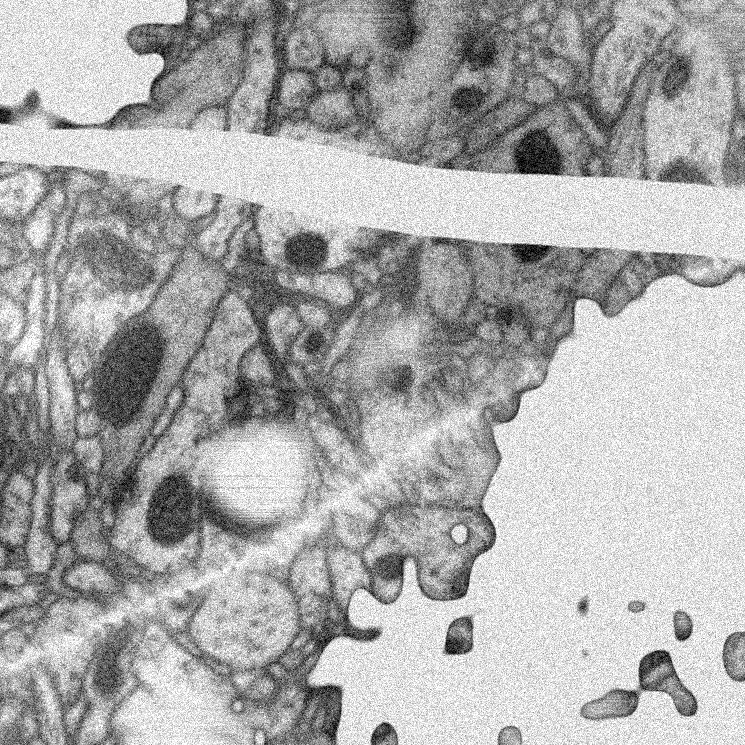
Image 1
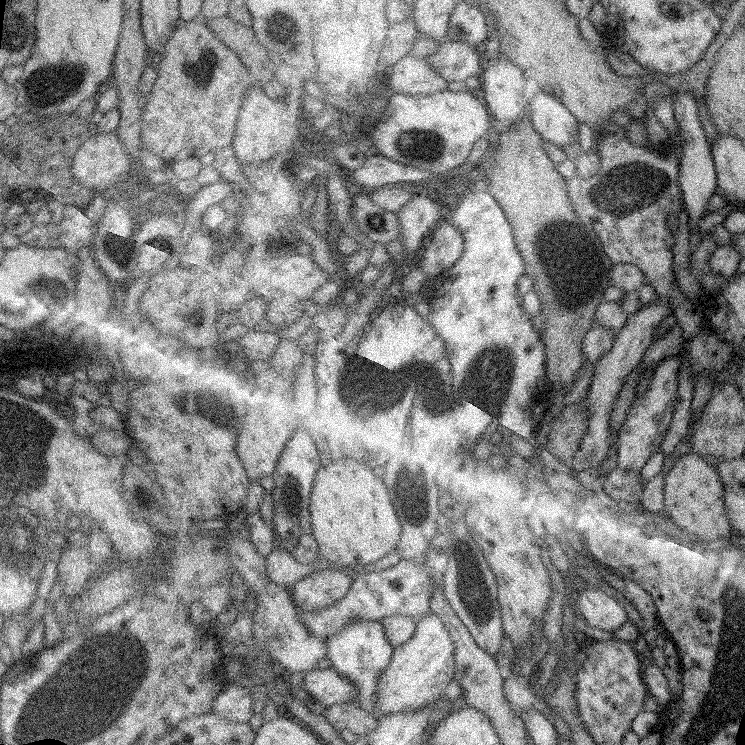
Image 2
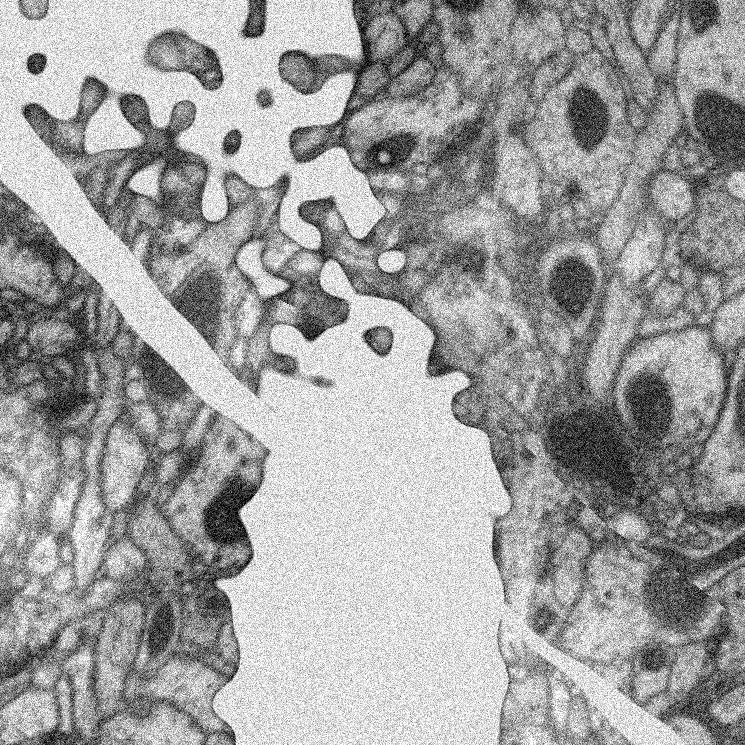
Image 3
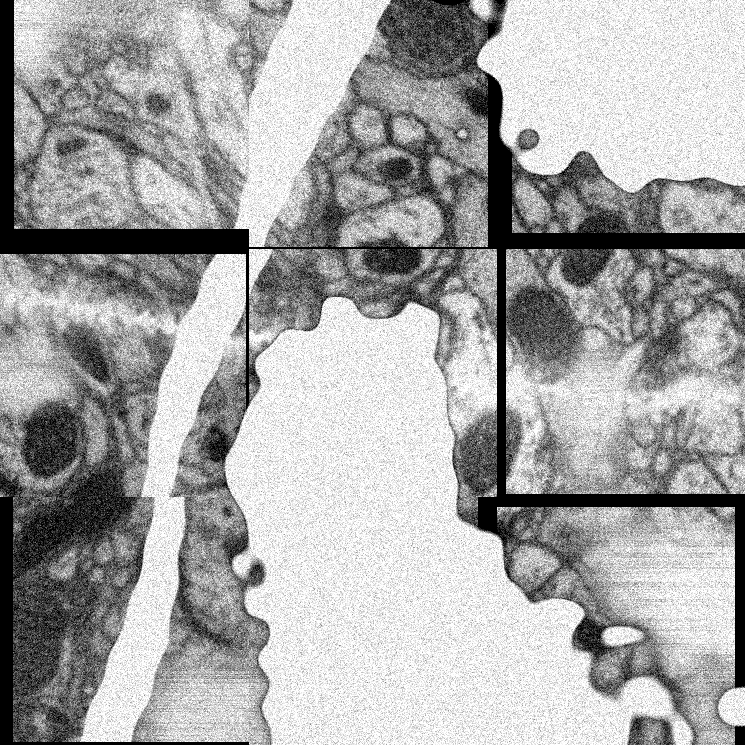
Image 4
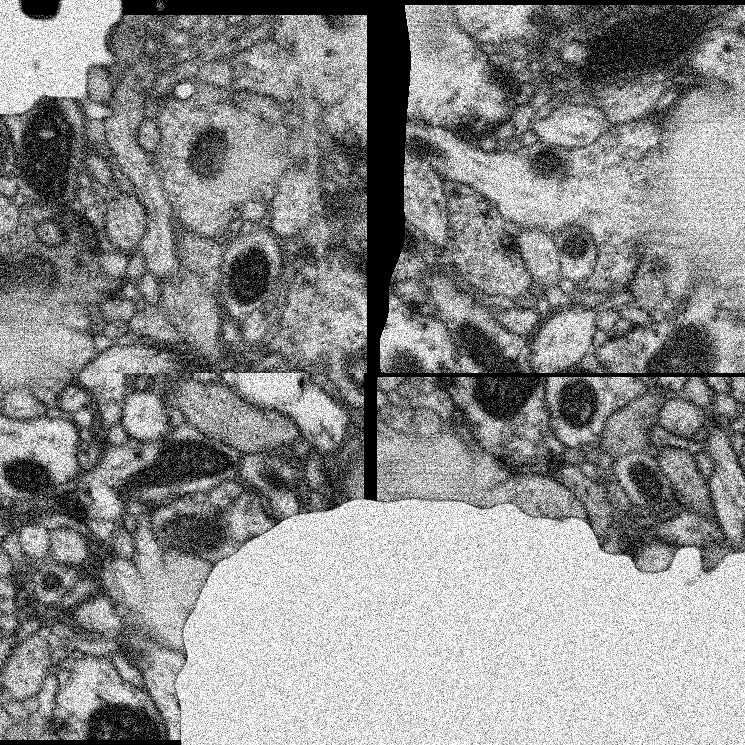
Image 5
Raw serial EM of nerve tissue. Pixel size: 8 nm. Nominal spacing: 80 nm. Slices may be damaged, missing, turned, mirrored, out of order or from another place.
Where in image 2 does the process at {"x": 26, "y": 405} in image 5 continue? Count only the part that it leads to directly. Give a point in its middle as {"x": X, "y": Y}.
{"x": 413, "y": 76}

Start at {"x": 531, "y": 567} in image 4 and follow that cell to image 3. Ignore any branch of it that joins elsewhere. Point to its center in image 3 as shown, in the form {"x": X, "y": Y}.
{"x": 122, "y": 561}

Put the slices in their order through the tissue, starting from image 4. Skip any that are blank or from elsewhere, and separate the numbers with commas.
4, 2, 1, 3, 5

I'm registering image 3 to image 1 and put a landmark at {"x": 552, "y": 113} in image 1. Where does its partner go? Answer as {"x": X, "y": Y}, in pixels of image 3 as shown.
{"x": 596, "y": 65}

